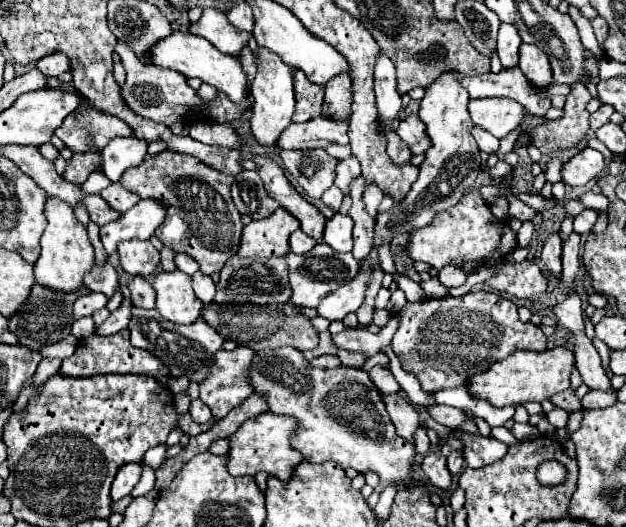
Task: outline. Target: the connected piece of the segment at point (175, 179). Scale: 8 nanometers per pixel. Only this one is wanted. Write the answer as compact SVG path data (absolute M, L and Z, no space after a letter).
M162 151L154 157L146 155L138 167L128 169L120 179L120 185L136 193L140 199L154 199L164 203L166 219L156 229L156 237L166 247L172 247L172 251L194 257L202 273L218 273L222 265L232 255L236 255L240 247L242 221L230 197L232 175L224 175L222 171L208 167L192 155Z

